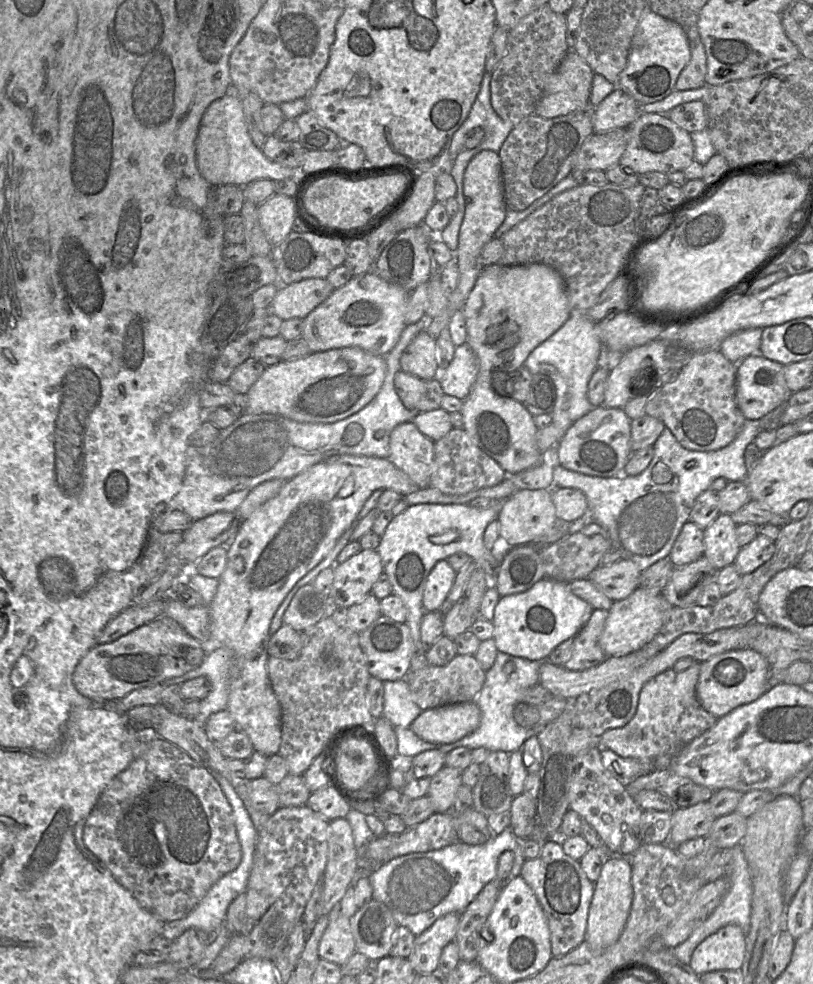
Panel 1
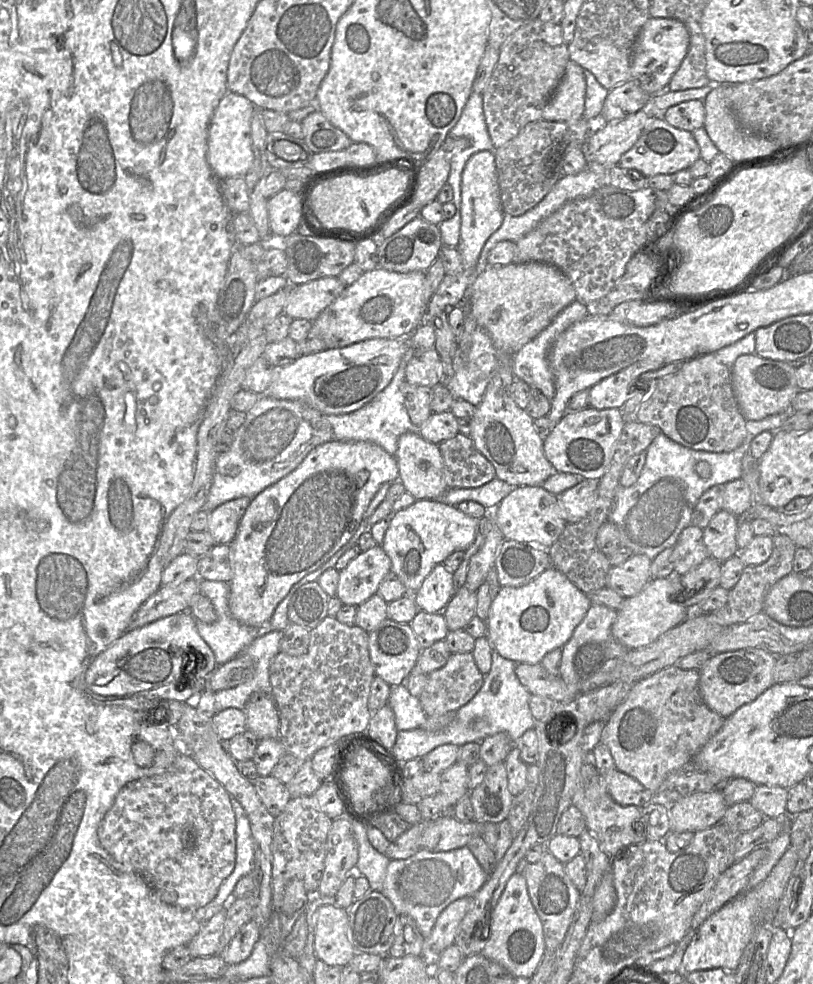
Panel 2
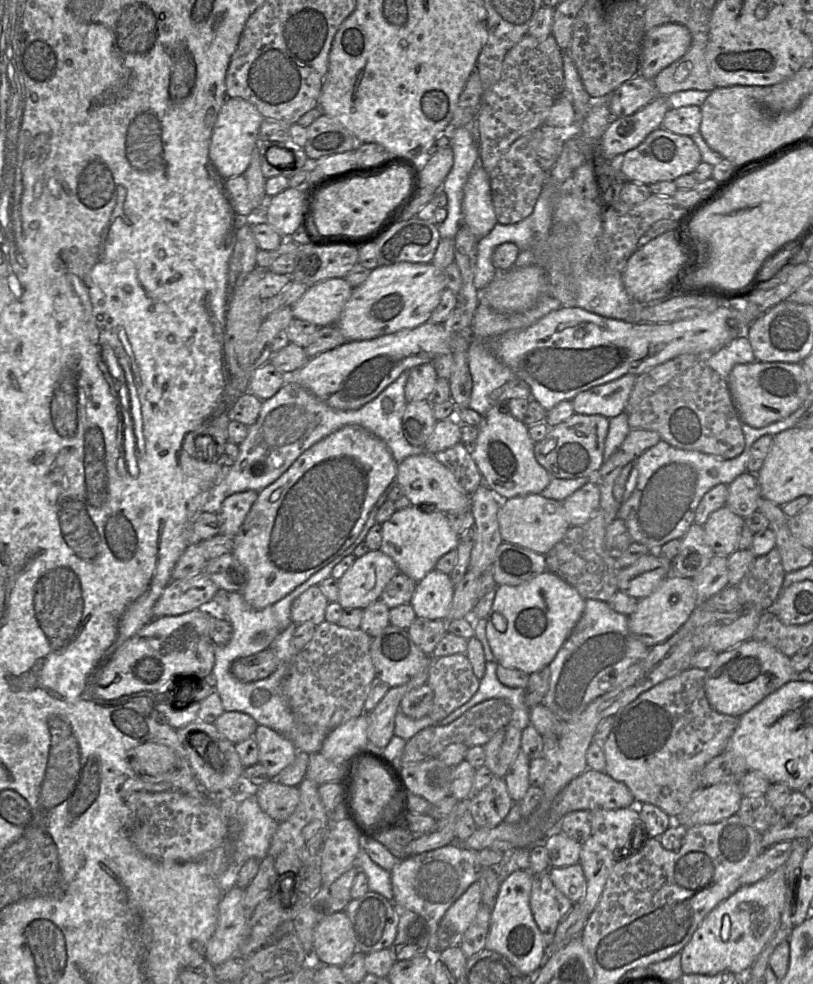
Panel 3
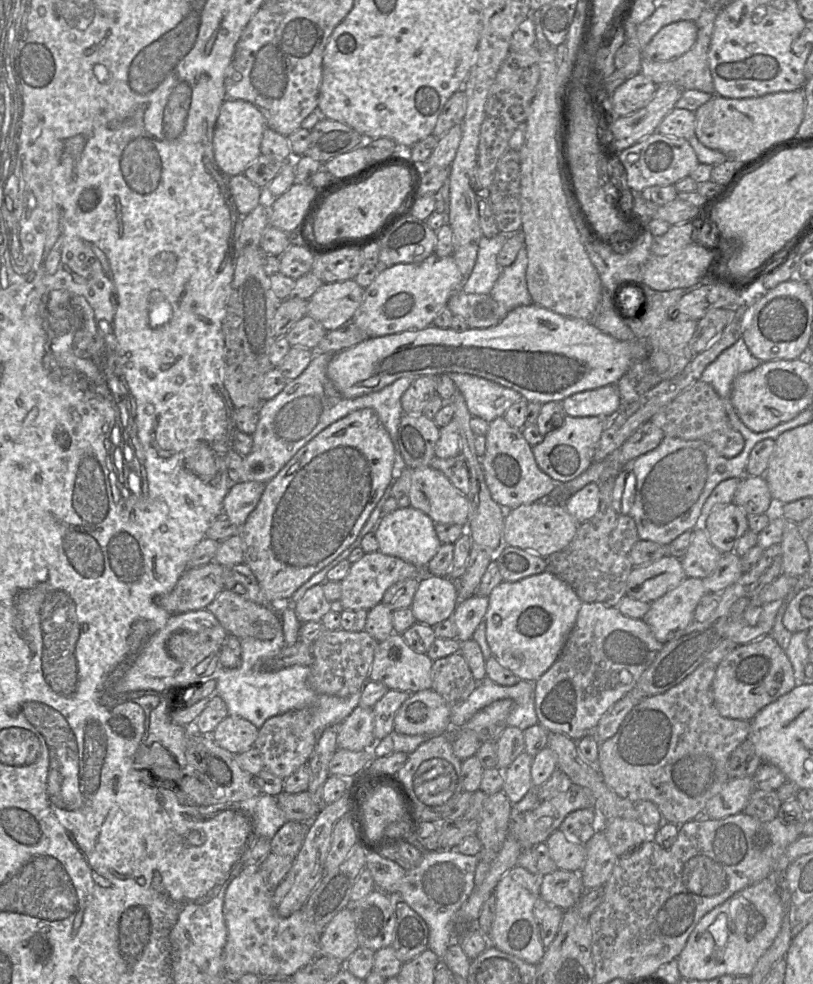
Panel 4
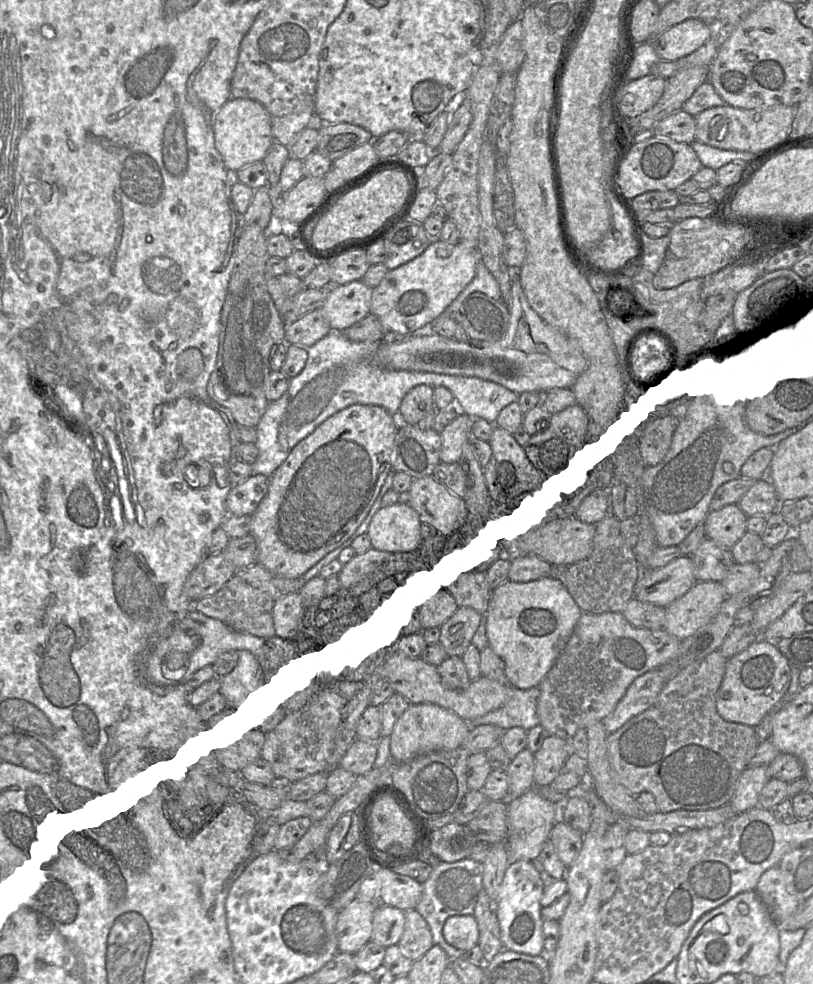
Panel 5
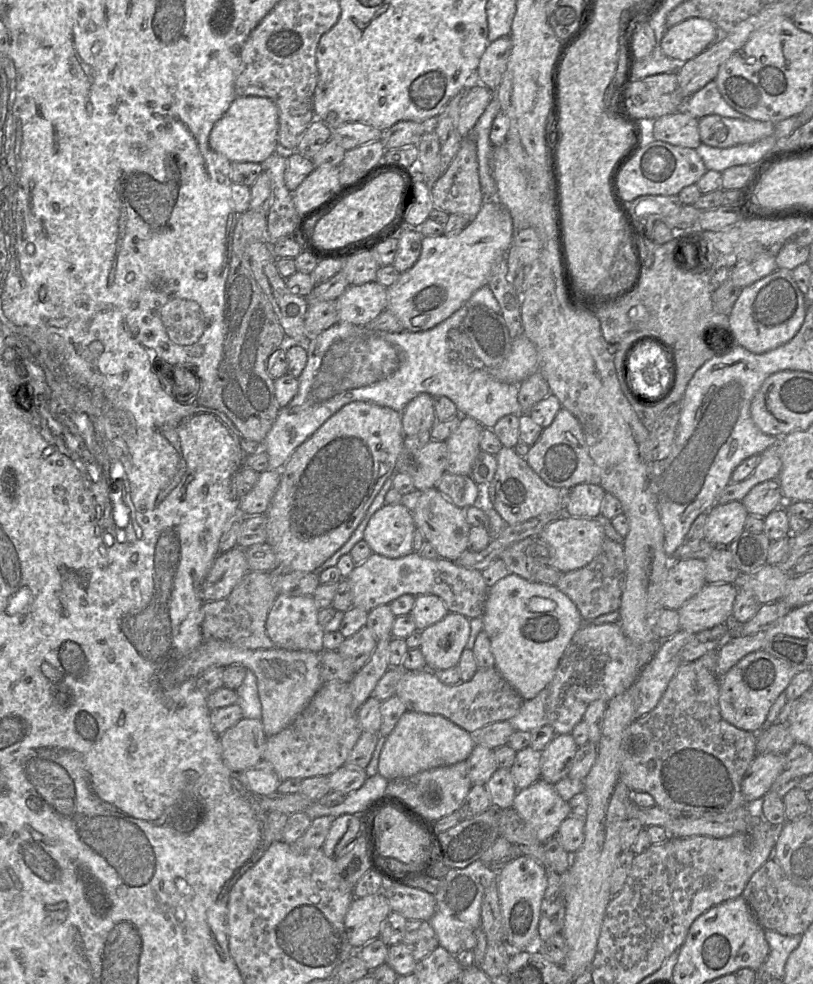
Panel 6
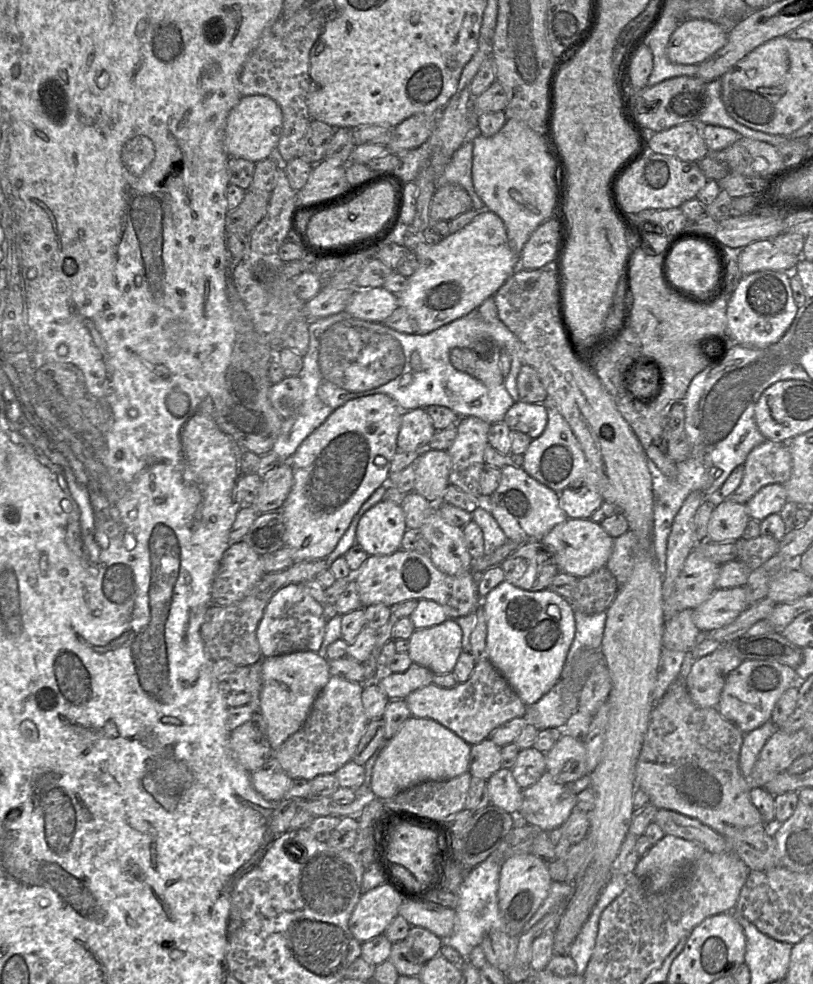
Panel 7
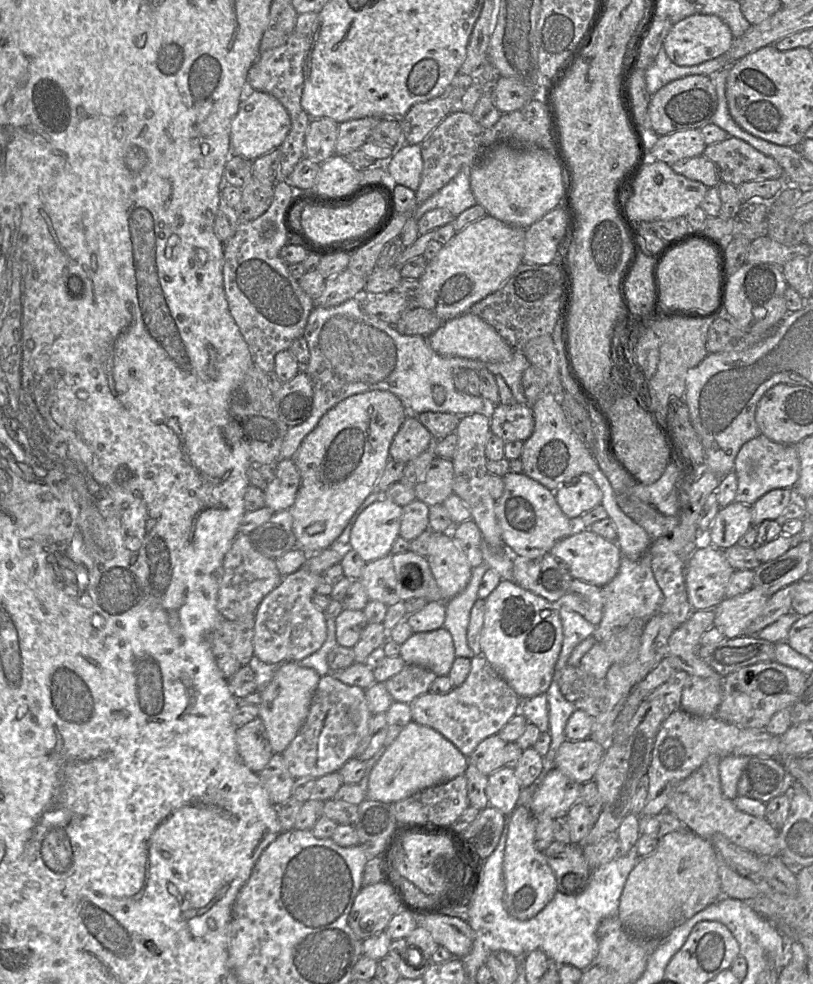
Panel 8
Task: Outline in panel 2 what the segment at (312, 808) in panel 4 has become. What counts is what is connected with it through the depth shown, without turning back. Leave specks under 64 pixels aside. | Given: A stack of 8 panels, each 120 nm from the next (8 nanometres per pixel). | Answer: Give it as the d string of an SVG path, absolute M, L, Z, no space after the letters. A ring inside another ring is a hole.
M272 775L259 776L253 784L264 806L274 818L284 811L292 799L286 784Z

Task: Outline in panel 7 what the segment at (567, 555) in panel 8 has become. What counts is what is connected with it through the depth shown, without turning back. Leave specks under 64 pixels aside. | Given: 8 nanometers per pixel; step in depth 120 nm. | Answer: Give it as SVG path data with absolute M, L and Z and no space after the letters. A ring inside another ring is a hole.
M571 519L556 525L543 538L544 544L554 549L557 565L560 571L585 577L606 566L612 553L614 539L607 534L600 523L591 519Z

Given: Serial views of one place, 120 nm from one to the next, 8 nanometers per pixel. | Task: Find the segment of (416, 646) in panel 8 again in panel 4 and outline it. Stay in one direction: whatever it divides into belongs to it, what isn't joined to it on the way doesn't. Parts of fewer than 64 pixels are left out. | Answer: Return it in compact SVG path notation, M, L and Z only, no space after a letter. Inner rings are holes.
M474 594L457 604L452 615L457 628L457 640L463 643L472 638L479 623L484 620L487 607L488 597L480 594Z

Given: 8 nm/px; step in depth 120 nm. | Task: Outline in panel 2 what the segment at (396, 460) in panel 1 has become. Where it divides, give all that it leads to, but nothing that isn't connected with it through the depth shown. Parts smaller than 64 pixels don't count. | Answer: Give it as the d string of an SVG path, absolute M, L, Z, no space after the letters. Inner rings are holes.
M407 432L399 437L395 458L399 469L398 481L416 500L437 500L449 489L445 480L445 464L439 446L426 441L419 433Z

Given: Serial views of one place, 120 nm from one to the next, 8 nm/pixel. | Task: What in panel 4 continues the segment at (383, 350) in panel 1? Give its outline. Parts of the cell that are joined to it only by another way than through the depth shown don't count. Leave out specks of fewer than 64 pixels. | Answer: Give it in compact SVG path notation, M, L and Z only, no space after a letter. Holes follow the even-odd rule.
M432 253L419 263L399 263L381 267L377 277L365 288L362 302L352 321L368 335L368 338L426 328L433 324L440 311L447 306L451 295L460 289L463 281L464 276L452 255L441 257Z

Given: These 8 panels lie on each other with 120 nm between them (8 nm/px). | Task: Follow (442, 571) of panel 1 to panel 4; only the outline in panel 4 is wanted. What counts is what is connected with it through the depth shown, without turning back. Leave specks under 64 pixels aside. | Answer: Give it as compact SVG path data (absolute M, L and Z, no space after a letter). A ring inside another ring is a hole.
M427 574L419 580L411 609L416 622L434 627L452 617L457 604L456 582Z

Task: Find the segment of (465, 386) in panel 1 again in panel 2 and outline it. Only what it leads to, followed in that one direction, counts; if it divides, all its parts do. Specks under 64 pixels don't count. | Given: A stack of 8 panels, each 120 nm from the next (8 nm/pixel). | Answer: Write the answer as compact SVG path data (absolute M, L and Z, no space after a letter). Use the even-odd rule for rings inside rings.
M477 326L467 356L460 355L457 344L454 376L446 387L455 399L463 399L476 407L484 397L497 364L497 350L488 334Z

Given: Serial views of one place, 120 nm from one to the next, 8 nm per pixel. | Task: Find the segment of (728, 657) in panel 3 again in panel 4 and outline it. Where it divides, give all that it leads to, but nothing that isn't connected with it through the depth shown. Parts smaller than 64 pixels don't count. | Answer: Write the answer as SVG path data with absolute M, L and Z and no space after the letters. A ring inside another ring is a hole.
M768 634L738 645L716 666L712 683L715 706L723 717L751 721L765 706L796 686L793 666L785 651Z

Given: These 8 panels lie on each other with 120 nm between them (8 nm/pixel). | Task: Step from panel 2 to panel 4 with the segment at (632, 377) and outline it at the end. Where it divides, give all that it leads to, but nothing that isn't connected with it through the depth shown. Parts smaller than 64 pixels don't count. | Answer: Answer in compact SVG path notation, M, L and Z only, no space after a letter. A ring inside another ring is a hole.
M616 384L571 395L561 402L565 414L571 417L613 418L622 408Z

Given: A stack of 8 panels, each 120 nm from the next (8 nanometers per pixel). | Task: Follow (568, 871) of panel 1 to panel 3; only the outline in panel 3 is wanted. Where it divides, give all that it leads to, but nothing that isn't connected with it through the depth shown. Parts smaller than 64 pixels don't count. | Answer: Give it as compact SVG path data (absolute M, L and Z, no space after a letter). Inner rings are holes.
M548 870L532 873L530 909L546 947L553 942L559 923L568 914L573 905L555 887Z

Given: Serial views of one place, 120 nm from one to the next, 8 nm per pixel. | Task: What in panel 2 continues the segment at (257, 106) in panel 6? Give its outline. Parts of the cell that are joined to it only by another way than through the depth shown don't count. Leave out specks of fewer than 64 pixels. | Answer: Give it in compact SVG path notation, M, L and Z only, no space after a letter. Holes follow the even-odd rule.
M228 91L214 110L208 130L207 162L220 179L243 177L253 163L251 120L254 107L243 95Z

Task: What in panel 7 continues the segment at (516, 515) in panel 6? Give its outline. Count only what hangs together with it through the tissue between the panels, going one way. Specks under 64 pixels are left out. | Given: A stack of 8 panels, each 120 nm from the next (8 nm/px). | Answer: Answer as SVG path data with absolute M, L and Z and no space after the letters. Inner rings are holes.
M506 465L501 469L501 481L491 495L476 497L498 522L508 540L517 544L540 541L556 525L568 517L561 508L559 493L532 478L522 467Z

